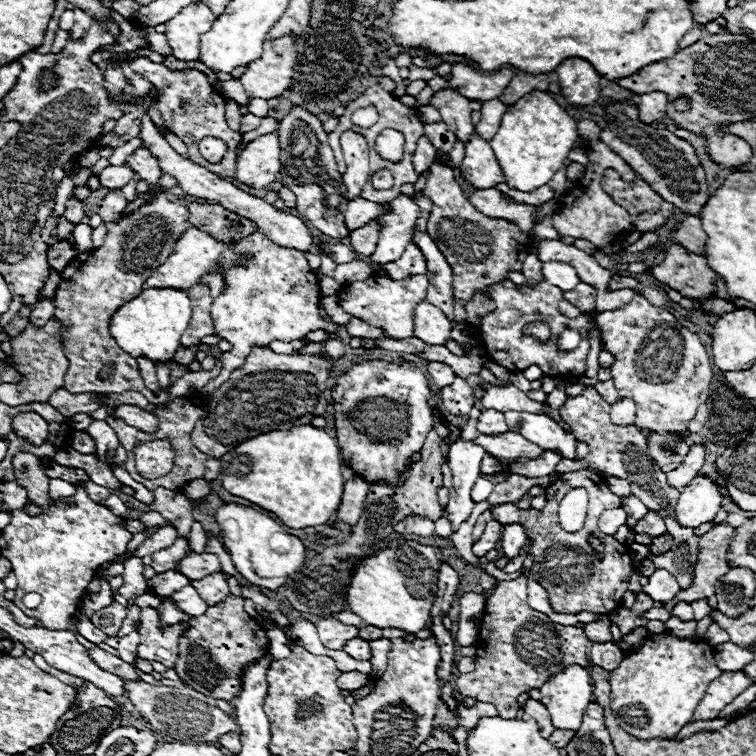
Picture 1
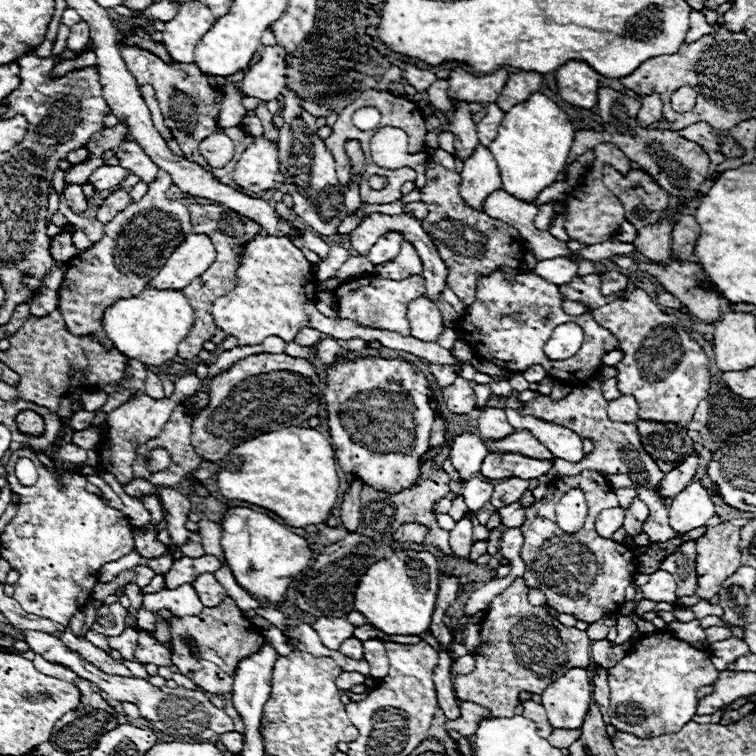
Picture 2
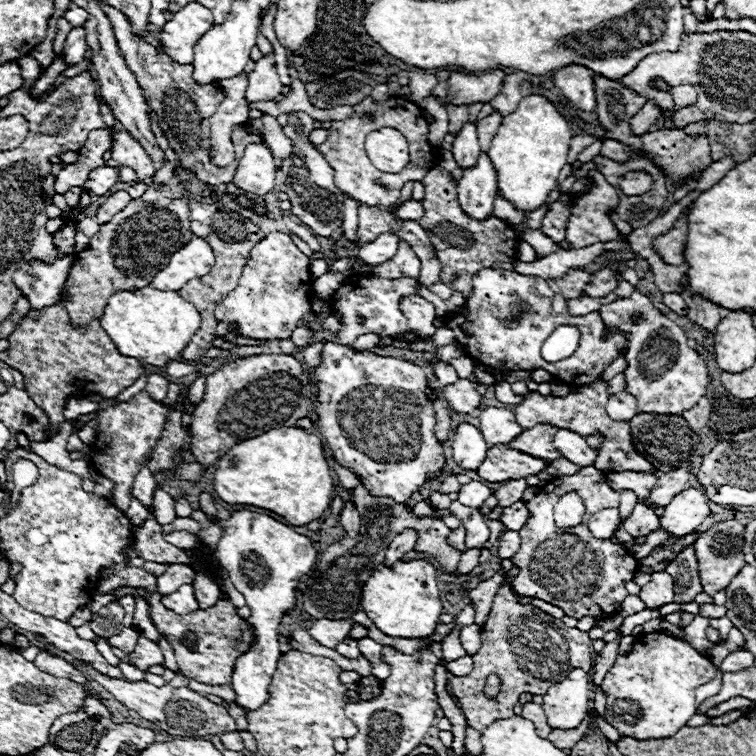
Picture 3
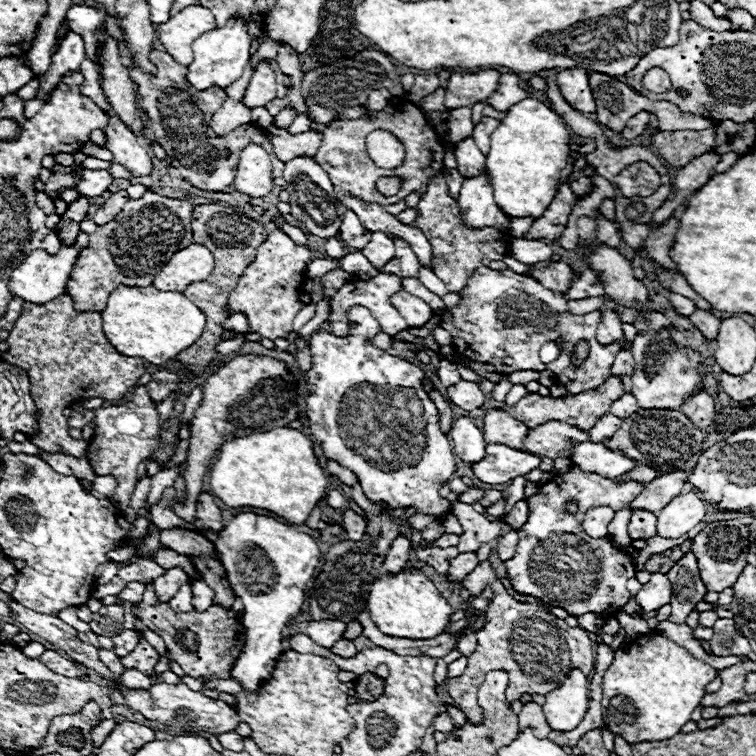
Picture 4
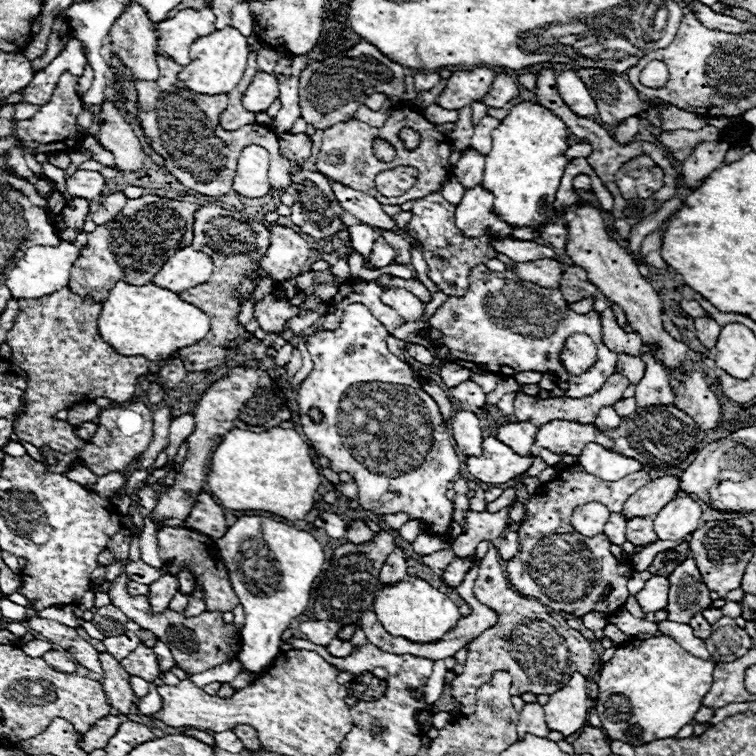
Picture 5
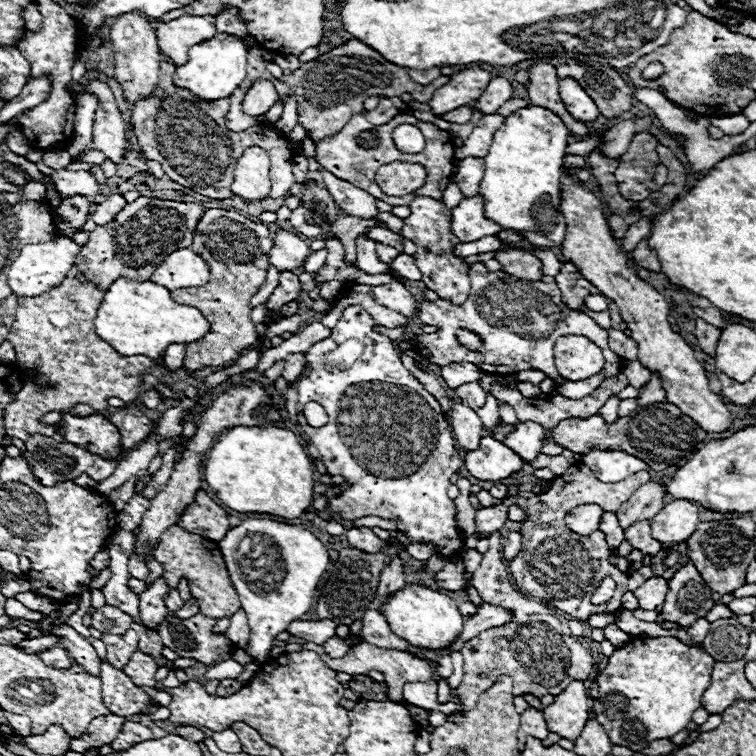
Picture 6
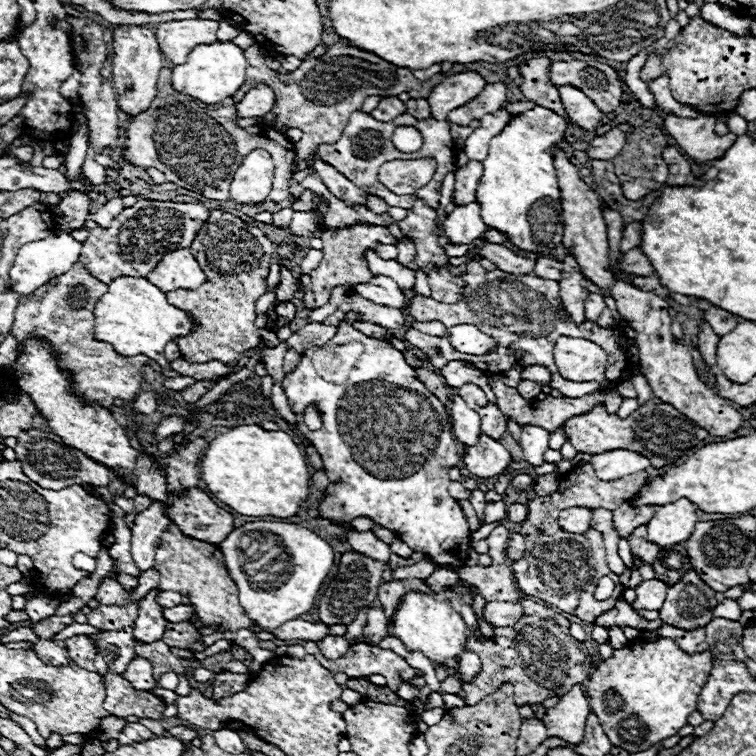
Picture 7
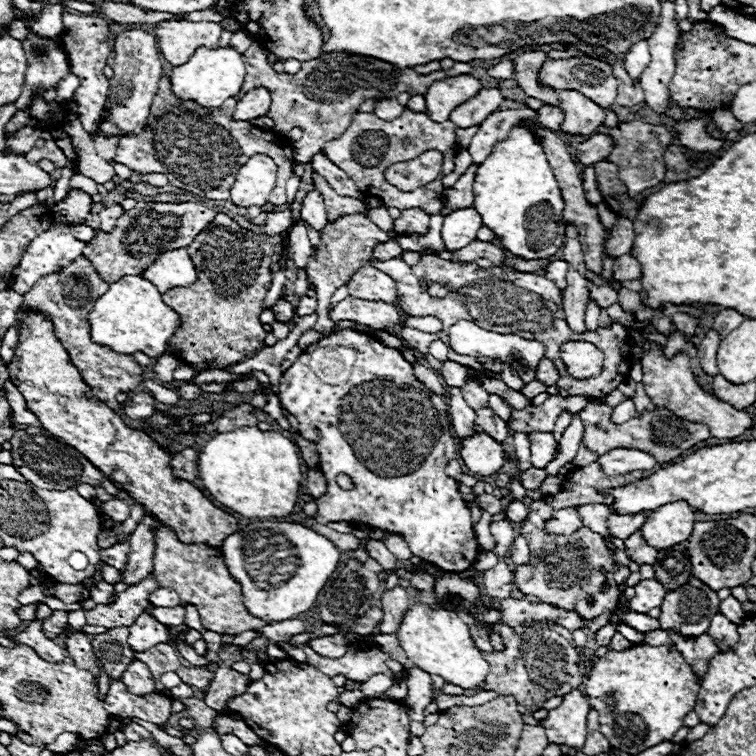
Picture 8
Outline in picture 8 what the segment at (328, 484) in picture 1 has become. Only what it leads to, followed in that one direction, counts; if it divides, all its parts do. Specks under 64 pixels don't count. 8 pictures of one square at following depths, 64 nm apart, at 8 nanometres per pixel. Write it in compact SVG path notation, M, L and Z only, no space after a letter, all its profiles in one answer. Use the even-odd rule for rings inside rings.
M242 426L208 440L200 448L198 470L212 498L246 518L288 516L294 510L302 480L296 444L280 432L262 432L256 426Z

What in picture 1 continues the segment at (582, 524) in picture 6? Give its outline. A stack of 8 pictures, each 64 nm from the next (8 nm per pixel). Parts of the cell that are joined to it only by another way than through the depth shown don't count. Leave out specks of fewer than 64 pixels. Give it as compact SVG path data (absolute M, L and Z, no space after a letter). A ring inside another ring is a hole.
M612 508L612 510L604 510L604 514L600 516L600 522L598 522L598 528L600 532L612 536L616 534L616 530L626 524L626 512L622 508Z

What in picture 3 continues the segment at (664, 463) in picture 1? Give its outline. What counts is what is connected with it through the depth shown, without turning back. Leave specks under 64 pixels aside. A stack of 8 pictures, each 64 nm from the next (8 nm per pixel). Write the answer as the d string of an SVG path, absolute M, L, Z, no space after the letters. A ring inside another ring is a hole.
M640 412L628 424L630 424L634 448L640 454L644 454L644 458L648 458L652 462L652 466L656 466L656 470L660 470L660 472L668 472L668 470L674 470L674 468L680 468L682 464L686 464L688 458L694 456L696 446L700 442L698 434L692 432L688 422L676 414L644 414L644 412Z

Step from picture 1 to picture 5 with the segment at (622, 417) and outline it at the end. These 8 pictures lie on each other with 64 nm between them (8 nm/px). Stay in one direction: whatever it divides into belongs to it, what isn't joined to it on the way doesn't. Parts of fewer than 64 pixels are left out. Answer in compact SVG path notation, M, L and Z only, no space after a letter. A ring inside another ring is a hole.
M622 398L622 400L618 400L618 402L614 404L614 408L616 408L616 414L618 414L620 418L624 418L624 416L636 412L636 400L634 400L634 398Z

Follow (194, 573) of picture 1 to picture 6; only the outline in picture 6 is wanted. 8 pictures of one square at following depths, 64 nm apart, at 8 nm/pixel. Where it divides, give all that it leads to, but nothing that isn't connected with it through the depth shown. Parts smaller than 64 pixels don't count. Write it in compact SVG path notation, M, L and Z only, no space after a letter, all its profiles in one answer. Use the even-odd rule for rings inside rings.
M160 578L156 580L146 592L140 594L140 620L142 624L156 632L158 624L166 618L168 614L168 608L162 604L162 596L168 592L168 586L166 582Z

